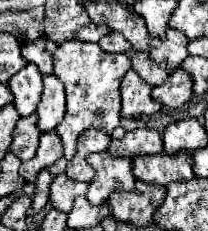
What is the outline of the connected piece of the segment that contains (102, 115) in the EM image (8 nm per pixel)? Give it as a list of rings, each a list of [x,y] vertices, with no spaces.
[[[65,41],[53,53],[53,65],[55,65],[55,77],[63,81],[65,93],[67,93],[67,113],[63,121],[55,127],[55,131],[63,141],[65,159],[71,161],[75,155],[77,137],[85,129],[97,127],[111,135],[113,129],[119,125],[119,111],[121,111],[119,83],[123,75],[131,69],[131,61],[123,53],[117,53],[117,55],[103,53],[97,43]]]

